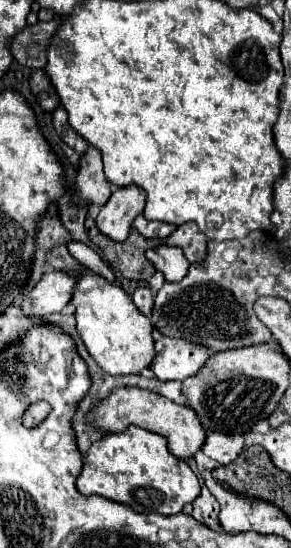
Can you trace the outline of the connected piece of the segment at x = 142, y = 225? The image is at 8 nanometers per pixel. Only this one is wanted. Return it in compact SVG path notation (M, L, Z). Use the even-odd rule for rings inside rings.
M139 214L133 224L145 238L161 238L161 240L165 240L177 228L173 224L167 224L167 222L151 222L143 214Z

